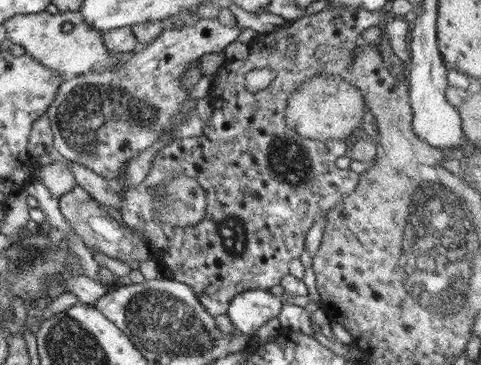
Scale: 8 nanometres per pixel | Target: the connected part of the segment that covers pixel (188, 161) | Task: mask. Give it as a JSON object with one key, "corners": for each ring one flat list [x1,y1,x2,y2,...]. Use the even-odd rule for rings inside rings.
{"corners":[[325,7,324,9,321,9,319,12,315,12,313,14,310,15,303,15,301,18,297,18,294,21,292,20,285,20,285,22,283,23,283,25,276,27,271,33,257,33,255,35,255,38,253,38,253,40,251,41,251,43,248,45,248,49,249,49,249,56,247,59,245,60,233,60,232,62,227,62,227,64,223,64,223,66,221,66,221,68,218,68,213,75,213,83,211,86,211,89,209,90,209,93,207,95,210,106,212,108,211,111,211,116,206,120,206,122,203,122,203,130,201,130,202,134,199,137,196,138,185,138,185,139,173,139,171,142,169,142,167,145,165,145,160,151,155,152,155,156,153,156,152,160,151,160,151,166,149,168,149,172,147,172,147,176,145,176,145,178,143,178,143,180,137,184,137,186,135,186,133,189,131,189,129,192,125,192,123,194,123,196,120,196,120,200,121,200,121,218,122,221,124,222,126,227,131,227,131,229,133,229,133,231,135,231,135,233,137,233,137,235,141,235,141,233,143,233,143,235,145,235,145,240,147,242,147,247,148,248,157,248,157,252,159,252,159,254,161,254,161,260,163,260,163,264,165,264,165,270,167,270,167,272,171,272,171,278,167,278,167,279,171,279,172,281,177,281,177,282,182,282,183,284,189,285,191,287,191,291,193,291,193,294,195,294,195,297,197,297,197,301,199,301,199,303,201,303,201,305,203,305,203,307,205,307,205,310,207,311,207,313,209,313,212,317,216,317,217,315,223,314,225,313,225,310,227,310,227,306,229,306,229,301,231,300,231,298,233,298,235,296,235,294,239,294,240,292,243,292,244,290,247,289,269,289,271,288,271,286,275,286,275,284,280,284,280,280,287,275,288,273,288,269,287,266,289,265,289,262,292,258,297,258,299,259,300,253,302,251,302,249,304,248,303,246,303,241,305,240,305,236,306,236,306,232,307,230,309,230,309,228,311,227,311,225,313,224,313,222,315,222,315,220,320,219,321,216,323,216,323,214,325,214,327,212,327,210,329,210,329,208,331,208,331,206,335,206,335,203,339,202,340,199,343,199,344,195,347,195,348,193,351,193,357,186,358,180,359,180,359,174,357,173,353,173,349,170,349,168,345,169,345,170,341,170,338,167,336,167,334,165,334,160,335,158,337,158,340,155,344,155,345,152,347,152,347,144,341,140,338,141,337,139,333,139,333,140,329,140,329,141,318,141,318,140,313,140,313,139,308,139,302,136,299,136,299,134,297,134,297,132,295,132,295,130,293,130,292,128,289,128,289,126,287,126,287,124,285,124,285,105,287,105,287,97,289,97,289,92,293,92,293,90,295,90,295,86,299,85,299,83,301,83,301,81,307,81,307,79,309,79,309,77,315,77,315,75,337,75,337,74,341,74,345,77,344,72,345,70,347,70,347,67,349,67,349,62,351,62,351,59,354,58,354,49,356,48,356,42,359,39,361,32,365,29,369,29,369,28,374,28,375,26,378,25,379,21,381,20,384,24,384,21,387,19,387,17,389,17,390,14,387,10,386,7,382,8,382,9,378,9,378,10,365,10,363,8,358,8,357,10,350,10,350,8,347,7,341,7,341,8,327,8],[260,68,269,68,272,72,273,72,273,78,271,79,271,82,263,89,257,92,247,92,247,90,245,90,245,73,247,73,247,71,253,70,253,69,260,69],[173,173,177,174,182,174,182,175,187,175,187,177,191,177,194,178,195,181,197,181,197,183,199,183,199,185,201,185,201,189,204,191,204,194,206,195,206,210,203,212,203,218,201,218,199,220,199,222,197,222,197,224,195,224,193,227,189,226,188,229,184,230,184,229,180,229,179,226,170,226,169,224,167,224,167,222,159,222,159,218,155,218,155,215,157,215,157,210,155,210,155,203,159,203,159,202,155,202,154,201,154,197,152,196,152,188,165,188,165,186,167,186,168,182,171,182,170,179,171,175,173,175],[255,268,259,268,259,270,257,270,257,272,259,272,259,274,261,274,261,276,263,276,263,278,265,278,265,280,272,280,271,282,268,281,257,281,255,280,255,275,253,274,253,270,255,270]]}

